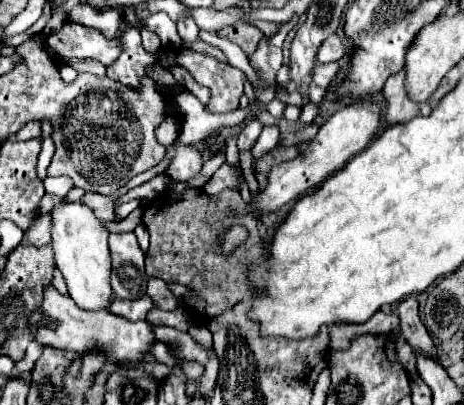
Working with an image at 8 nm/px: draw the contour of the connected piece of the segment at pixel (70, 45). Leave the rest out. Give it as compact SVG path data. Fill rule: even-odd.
M67 22L57 34L47 38L47 50L55 56L57 66L67 64L71 58L95 58L107 66L119 56L119 40L105 38L97 28Z

